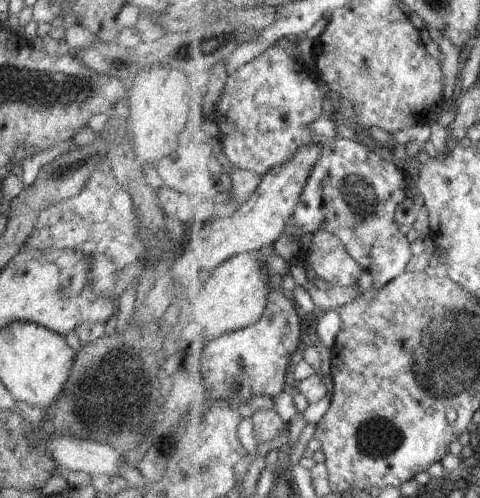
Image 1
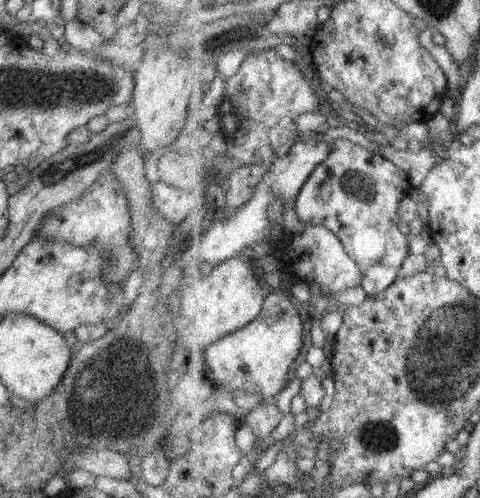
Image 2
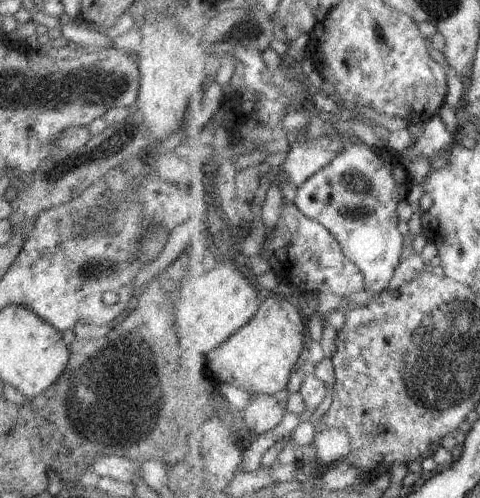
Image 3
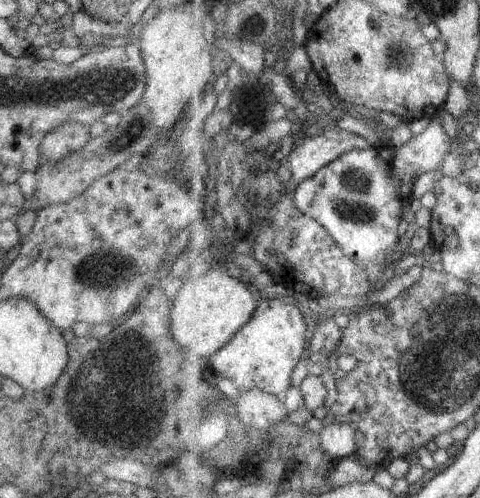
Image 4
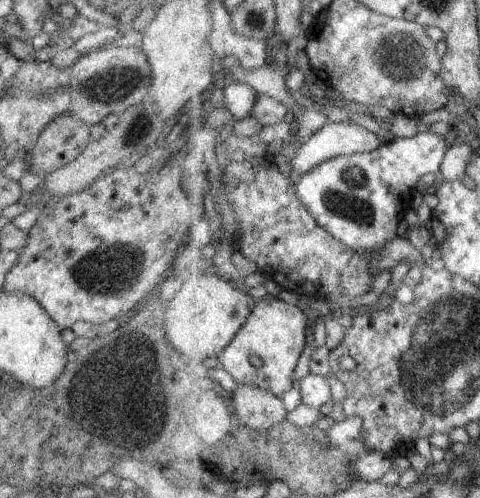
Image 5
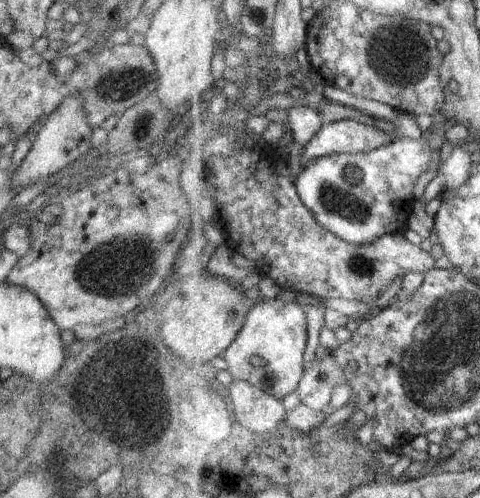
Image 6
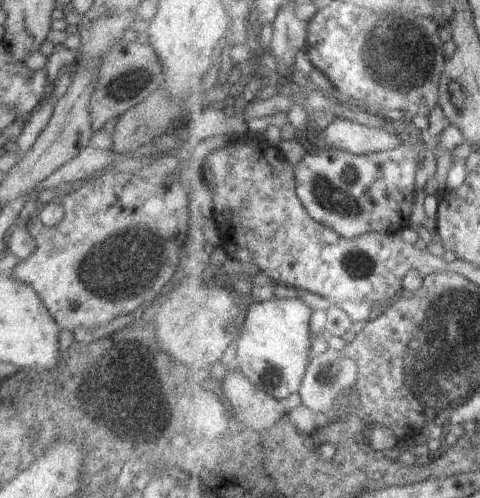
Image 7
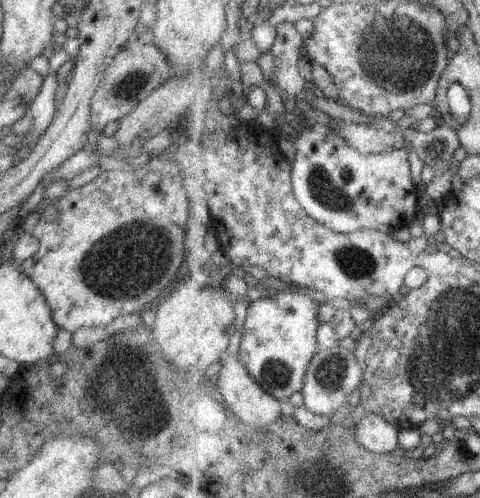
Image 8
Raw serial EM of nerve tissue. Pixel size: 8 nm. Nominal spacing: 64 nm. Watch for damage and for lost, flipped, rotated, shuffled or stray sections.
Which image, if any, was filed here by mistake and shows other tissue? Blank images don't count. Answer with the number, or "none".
none

